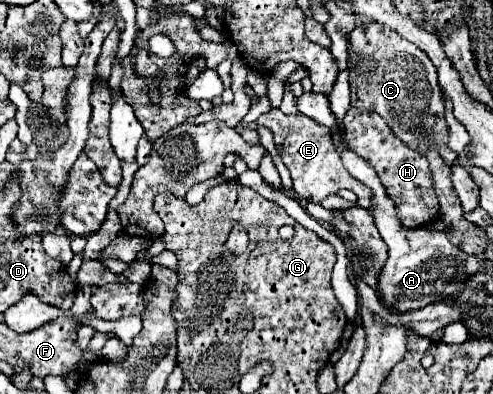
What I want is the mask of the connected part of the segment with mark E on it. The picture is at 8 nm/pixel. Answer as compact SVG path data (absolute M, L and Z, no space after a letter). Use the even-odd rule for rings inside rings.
M271 109L269 113L261 115L257 119L259 125L265 125L273 131L275 135L275 145L277 151L283 157L285 167L291 171L291 179L293 179L293 189L299 197L321 203L327 195L337 193L339 189L349 189L357 195L357 205L369 209L371 207L371 189L367 189L363 183L359 183L357 179L353 179L347 169L343 167L331 133L325 125L319 125L317 121L305 117L305 115L285 115L279 109Z

